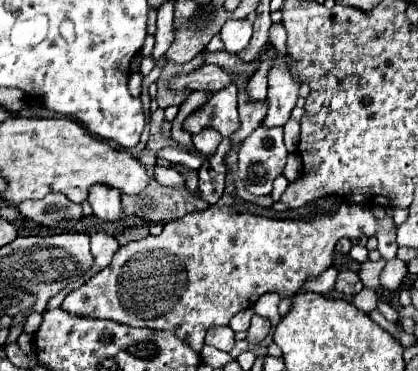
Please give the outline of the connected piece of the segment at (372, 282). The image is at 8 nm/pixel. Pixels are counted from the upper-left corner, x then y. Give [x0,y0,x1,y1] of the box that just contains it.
[358,258,386,290]

